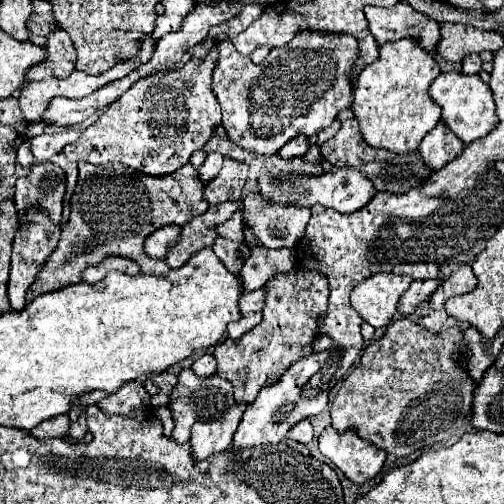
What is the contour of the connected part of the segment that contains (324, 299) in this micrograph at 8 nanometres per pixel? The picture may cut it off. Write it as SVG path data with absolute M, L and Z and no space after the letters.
M294 266L290 272L272 276L264 284L264 292L266 304L262 322L238 342L224 340L214 348L218 360L216 374L232 384L238 404L252 404L264 386L276 384L288 366L312 352L312 342L318 336L318 316L328 310L328 280L324 280L320 272Z

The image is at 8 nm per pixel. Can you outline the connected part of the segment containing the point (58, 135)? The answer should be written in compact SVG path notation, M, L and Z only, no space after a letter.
M70 126L70 128L60 128L56 132L44 132L36 138L32 138L30 144L32 144L32 154L34 154L36 162L46 162L54 154L62 152L62 148L66 144L74 144L80 138L80 134L82 134L80 130Z

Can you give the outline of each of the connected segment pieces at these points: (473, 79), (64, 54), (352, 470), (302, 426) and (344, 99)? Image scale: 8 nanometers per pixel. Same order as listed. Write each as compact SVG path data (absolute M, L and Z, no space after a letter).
M460 70L442 72L430 86L430 96L442 106L442 120L448 128L464 142L470 144L480 136L486 136L490 130L496 128L496 104L492 100L492 90L488 84L482 82L480 76L468 76Z
M56 26L46 36L46 40L48 40L48 44L44 46L44 50L48 52L48 60L44 60L44 64L38 64L36 68L32 68L32 72L28 72L28 80L66 78L74 70L76 52L74 52L70 36L60 26Z
M328 426L318 440L320 452L356 484L372 480L384 466L386 452L362 440L354 428L336 432L336 428Z
M302 420L302 422L298 422L298 424L290 430L288 438L298 440L298 442L302 442L302 444L308 444L308 442L314 438L314 430L312 430L310 420Z
M298 32L284 48L274 48L274 50L270 50L268 58L266 58L264 62L260 62L260 64L254 64L248 56L238 54L236 48L234 48L234 44L232 44L230 40L218 42L218 52L220 52L220 60L216 62L216 68L214 68L212 92L214 92L214 96L216 96L216 100L218 100L220 108L222 108L222 126L226 128L228 136L232 138L232 142L236 142L238 146L242 146L242 148L246 148L246 150L252 150L252 152L258 152L258 154L278 152L290 138L294 138L294 136L298 136L298 134L302 134L302 136L314 136L314 134L318 134L320 130L328 128L328 126L336 120L338 112L350 108L350 104L352 104L354 88L352 88L352 82L350 82L350 74L352 74L352 68L354 68L358 56L360 56L360 52L358 52L358 40L356 40L354 36L348 36L348 34L328 34L328 32Z

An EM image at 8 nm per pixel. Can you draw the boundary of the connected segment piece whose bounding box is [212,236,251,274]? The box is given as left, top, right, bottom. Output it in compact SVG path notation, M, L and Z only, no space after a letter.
M218 236L212 247L215 254L224 262L228 270L240 274L240 270L251 251L245 244L238 244L232 240Z

